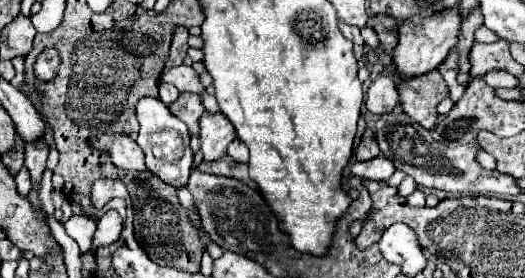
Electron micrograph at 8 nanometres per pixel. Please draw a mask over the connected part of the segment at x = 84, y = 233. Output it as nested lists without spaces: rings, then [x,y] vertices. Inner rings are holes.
[[[71,216],[71,218],[65,222],[65,230],[67,230],[67,234],[79,244],[81,252],[93,248],[93,244],[91,244],[91,238],[93,238],[93,232],[95,232],[95,222],[93,222],[93,218]]]

